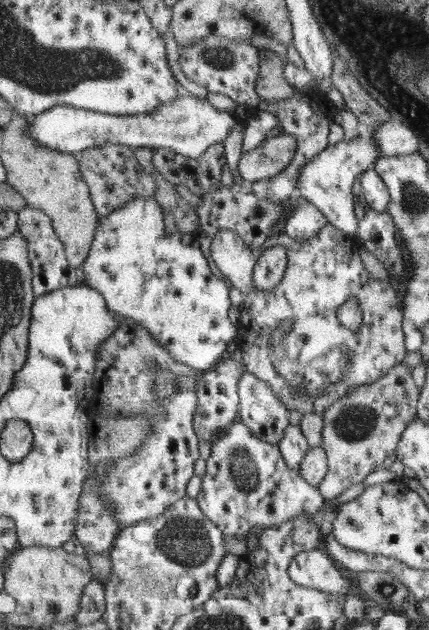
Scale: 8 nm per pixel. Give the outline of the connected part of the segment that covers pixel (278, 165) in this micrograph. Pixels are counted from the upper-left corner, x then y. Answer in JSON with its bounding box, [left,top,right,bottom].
[239,135,299,184]

